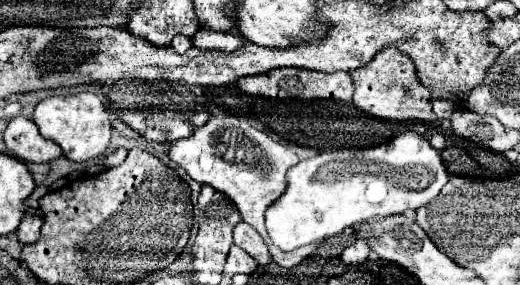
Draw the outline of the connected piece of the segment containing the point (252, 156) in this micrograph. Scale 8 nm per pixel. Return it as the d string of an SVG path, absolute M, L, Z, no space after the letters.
M212 115L204 127L198 127L194 131L192 137L168 143L170 159L176 165L180 165L194 181L198 181L202 185L210 185L216 191L228 195L236 203L240 217L262 235L262 239L268 245L272 261L278 263L280 267L292 269L300 261L312 257L320 243L306 245L302 249L288 251L288 253L280 251L268 239L268 233L264 227L264 213L266 213L268 205L272 205L272 201L278 201L282 197L282 193L286 189L286 171L292 165L296 165L300 159L296 153L288 151L282 145L276 145L276 143L272 143L272 145L260 143L258 145L258 143L254 143L254 139L256 139L254 135L260 135L260 131L254 129L246 121L240 121L234 115L226 115L226 117Z

